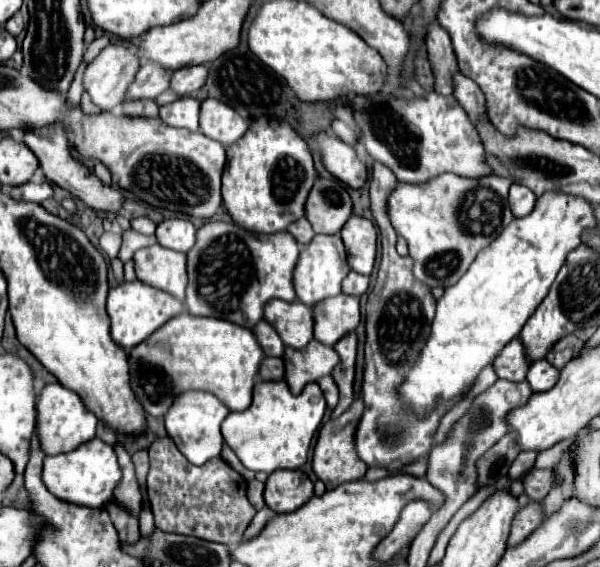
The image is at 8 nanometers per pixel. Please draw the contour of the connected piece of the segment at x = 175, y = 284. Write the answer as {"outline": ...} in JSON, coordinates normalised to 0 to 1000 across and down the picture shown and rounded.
{"outline":[[[265,430],[235,437],[225,444],[225,483],[235,497],[258,504],[265,511],[278,511],[292,526],[308,526],[312,508],[312,476],[308,476],[308,448],[288,444]]]}

